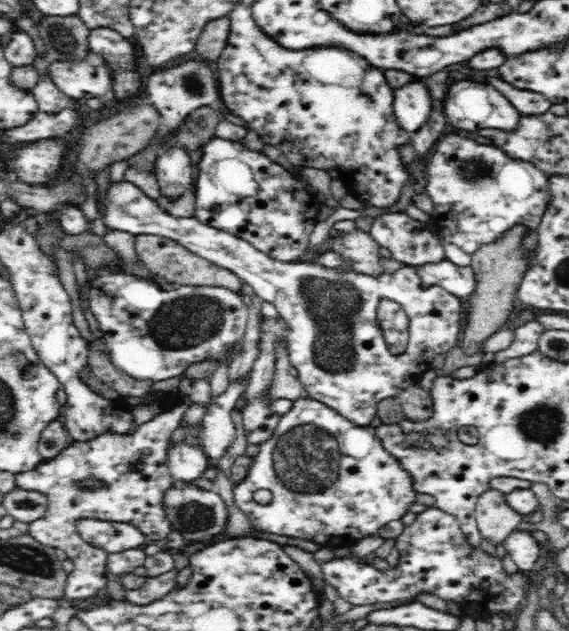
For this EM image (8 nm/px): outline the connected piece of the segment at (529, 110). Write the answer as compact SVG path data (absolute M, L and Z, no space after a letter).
M491 77L485 79L485 83L490 83L494 88L500 90L510 103L523 115L542 115L549 111L553 103L542 94L518 89L500 78Z

